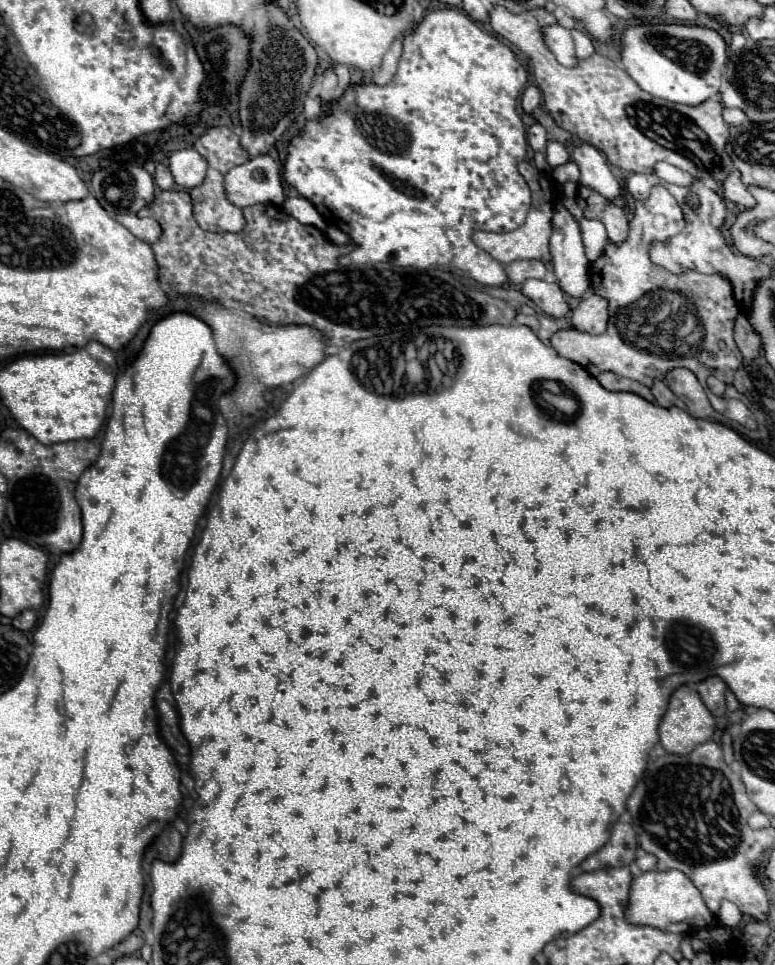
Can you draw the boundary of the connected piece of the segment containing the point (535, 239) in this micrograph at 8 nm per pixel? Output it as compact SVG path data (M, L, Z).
M528 161L518 163L518 171L522 173L522 177L528 181L534 197L532 197L532 207L530 213L526 217L526 223L522 227L518 227L516 231L508 231L508 233L488 233L488 231L476 231L474 233L474 243L480 249L486 249L486 253L490 253L496 261L508 265L516 259L538 259L542 263L550 261L550 251L548 251L548 239L552 235L552 207L550 207L550 197L546 193L550 193L548 185L546 185L546 177Z

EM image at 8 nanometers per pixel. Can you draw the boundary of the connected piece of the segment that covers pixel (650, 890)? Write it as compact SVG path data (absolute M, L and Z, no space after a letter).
M678 869L648 871L648 873L642 873L640 877L636 877L632 881L630 905L626 909L626 915L628 915L630 923L650 925L650 927L658 927L662 931L672 931L672 933L702 929L716 919L714 913L706 907L696 885Z

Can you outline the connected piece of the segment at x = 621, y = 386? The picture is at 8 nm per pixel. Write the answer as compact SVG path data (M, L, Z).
M604 371L598 375L598 383L608 389L608 391L628 391L628 393L636 393L640 397L644 397L646 401L654 403L654 395L650 393L648 387L644 387L642 383L636 383L632 379L624 379L624 377L618 377L618 375L612 375L610 371Z

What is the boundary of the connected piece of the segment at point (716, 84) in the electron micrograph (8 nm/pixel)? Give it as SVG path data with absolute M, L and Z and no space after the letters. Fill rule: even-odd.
M634 25L622 37L622 65L646 93L672 103L700 105L718 95L726 65L726 43L716 31L704 27Z

